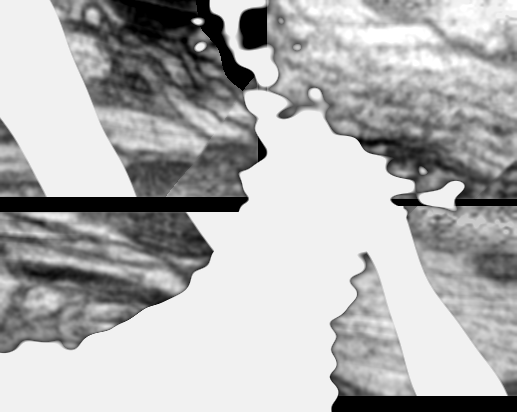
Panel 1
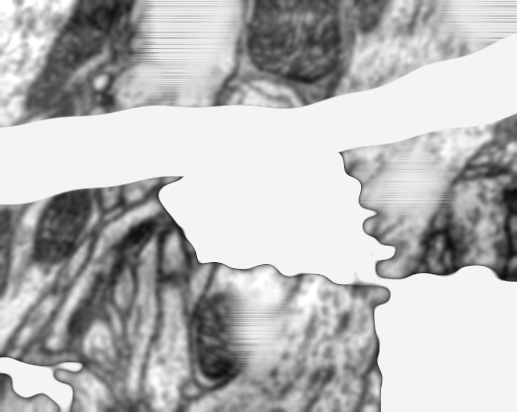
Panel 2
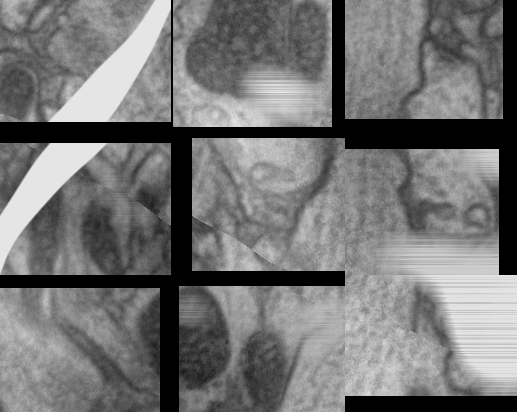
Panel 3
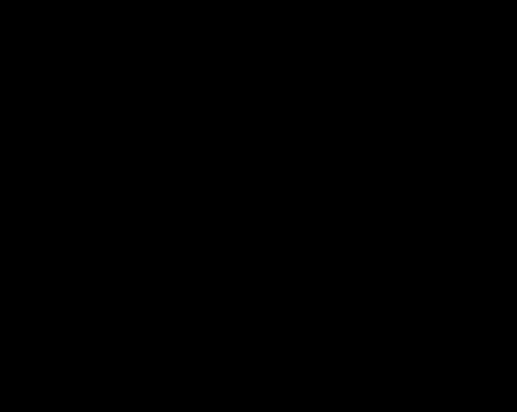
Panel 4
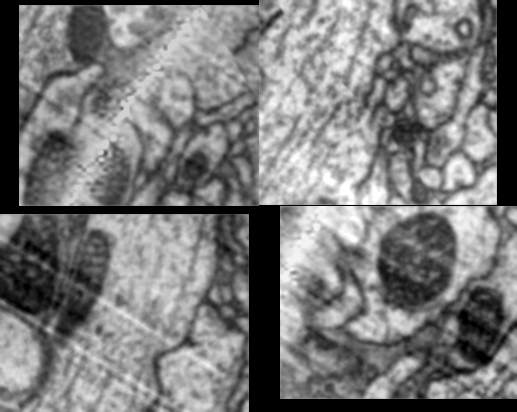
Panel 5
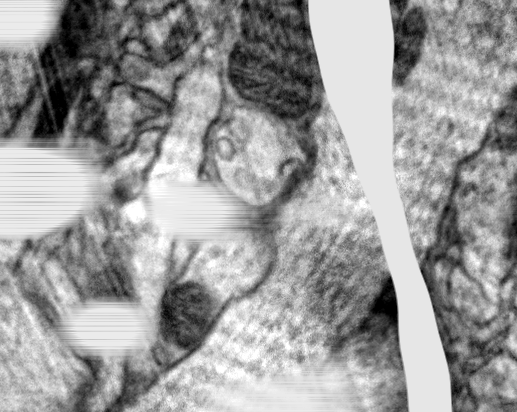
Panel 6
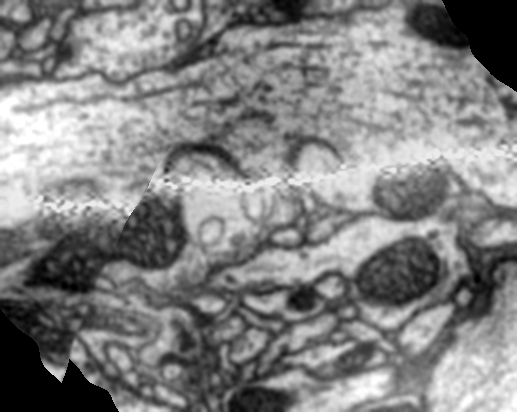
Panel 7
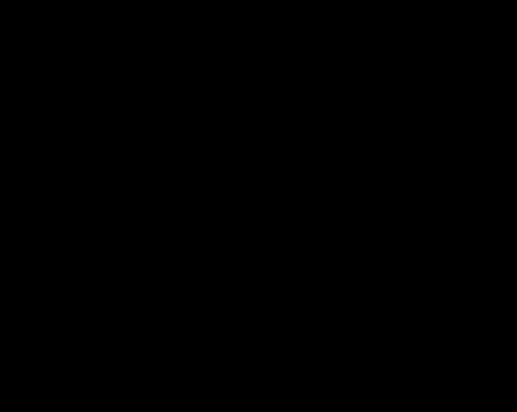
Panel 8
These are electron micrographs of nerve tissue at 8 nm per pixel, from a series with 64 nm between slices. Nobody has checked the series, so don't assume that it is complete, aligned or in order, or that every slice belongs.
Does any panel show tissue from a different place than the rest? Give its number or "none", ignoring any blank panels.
none

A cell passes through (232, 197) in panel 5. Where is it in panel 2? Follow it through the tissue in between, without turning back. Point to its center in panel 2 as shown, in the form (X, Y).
(201, 275)

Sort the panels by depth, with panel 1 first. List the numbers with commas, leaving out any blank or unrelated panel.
1, 2, 6, 7, 3, 5

